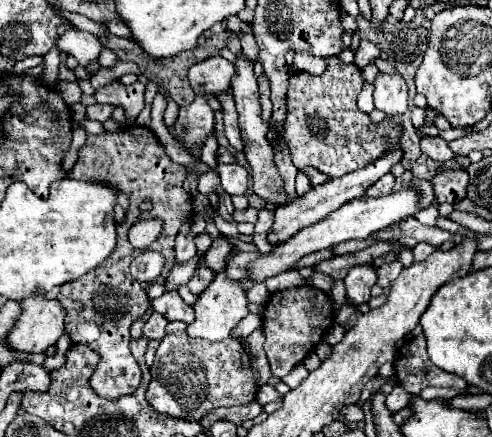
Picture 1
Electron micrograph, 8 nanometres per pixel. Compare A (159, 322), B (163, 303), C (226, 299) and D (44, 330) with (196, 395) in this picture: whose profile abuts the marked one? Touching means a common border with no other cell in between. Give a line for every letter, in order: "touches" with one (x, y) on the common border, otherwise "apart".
A: touches (164, 331)
B: touches (179, 321)
C: touches (204, 339)
D: apart

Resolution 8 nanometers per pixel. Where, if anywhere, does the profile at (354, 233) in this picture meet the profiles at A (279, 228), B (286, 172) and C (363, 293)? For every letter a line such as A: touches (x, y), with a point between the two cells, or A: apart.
A: touches (319, 220)
B: apart
C: apart

